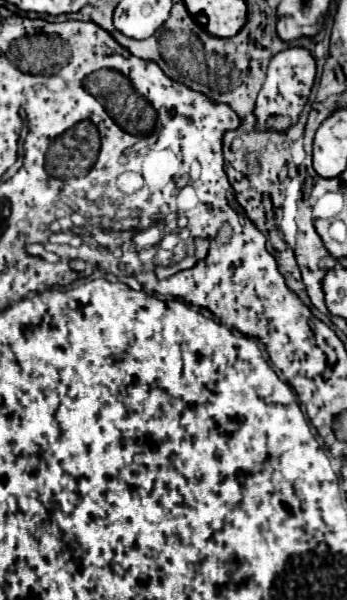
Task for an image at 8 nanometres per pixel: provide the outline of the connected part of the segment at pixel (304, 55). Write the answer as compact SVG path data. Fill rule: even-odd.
M289 47L281 53L277 53L267 69L266 80L259 92L256 104L255 115L259 121L259 127L263 131L287 131L293 123L297 123L299 113L303 111L311 87L315 83L315 75L317 75L317 65L315 65L315 57L311 55L309 49L305 47Z

